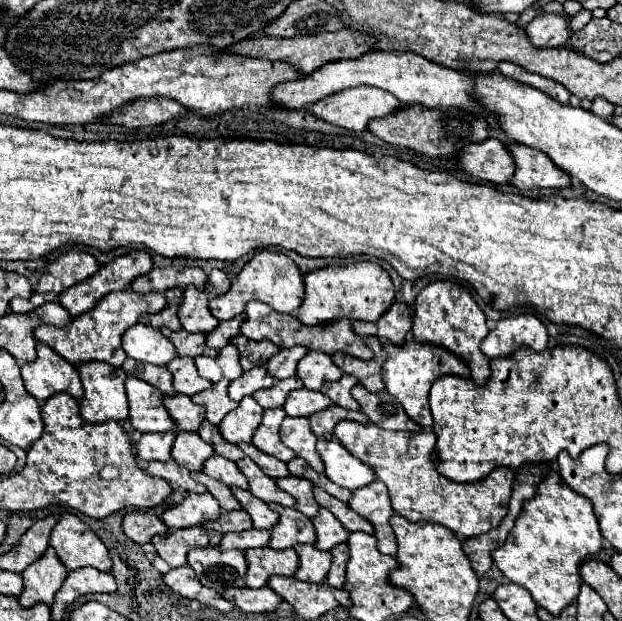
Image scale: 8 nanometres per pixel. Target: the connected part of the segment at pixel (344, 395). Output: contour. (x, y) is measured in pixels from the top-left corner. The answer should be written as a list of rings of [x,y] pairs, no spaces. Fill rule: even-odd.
[[[343,375],[339,381],[327,381],[327,383],[323,383],[321,393],[329,395],[329,399],[331,399],[335,405],[357,411],[357,409],[359,409],[359,403],[357,403],[357,401],[353,399],[353,395],[351,395],[353,385],[357,385],[355,375]]]

